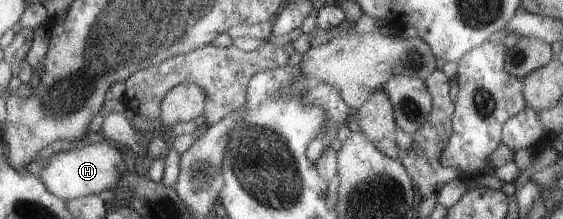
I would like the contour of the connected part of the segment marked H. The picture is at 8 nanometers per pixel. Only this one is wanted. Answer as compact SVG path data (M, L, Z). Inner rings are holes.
M101 141L100 143L88 143L78 149L62 151L48 159L47 165L40 171L42 183L48 187L50 193L54 193L62 200L70 202L76 198L102 194L108 189L118 187L122 173L126 171L124 161L122 161L123 150L114 143Z

